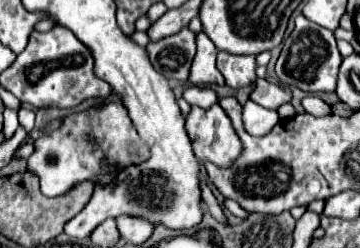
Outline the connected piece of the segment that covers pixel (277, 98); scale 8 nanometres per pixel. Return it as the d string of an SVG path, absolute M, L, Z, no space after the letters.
M257 79L255 81L255 89L251 91L249 99L255 101L255 103L259 103L261 107L279 109L283 103L289 103L291 101L291 91L283 89L277 83L271 83L267 79Z

